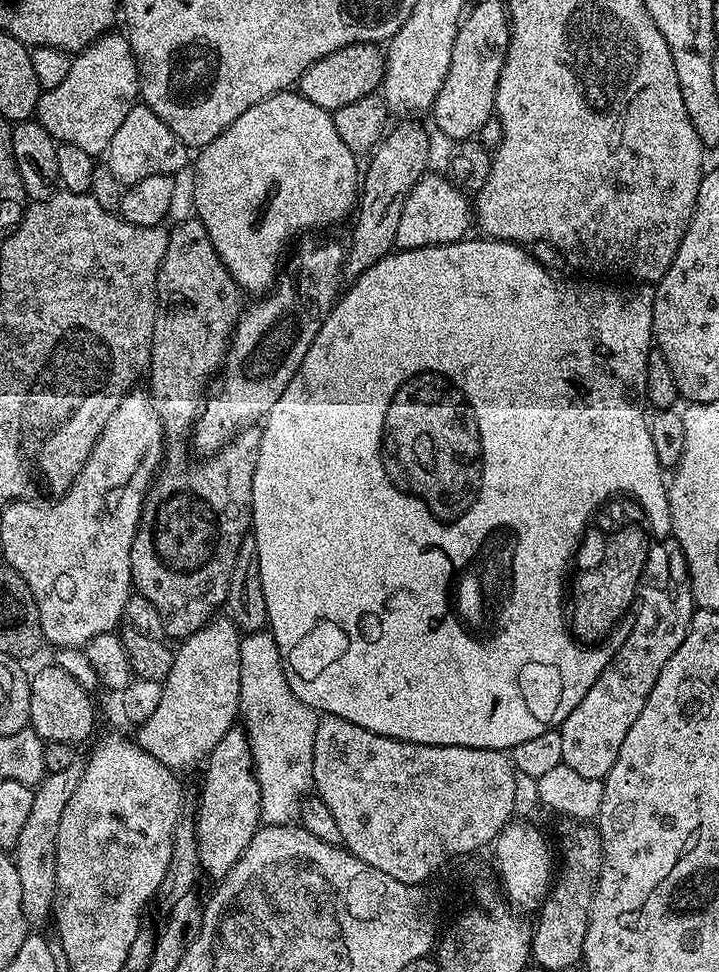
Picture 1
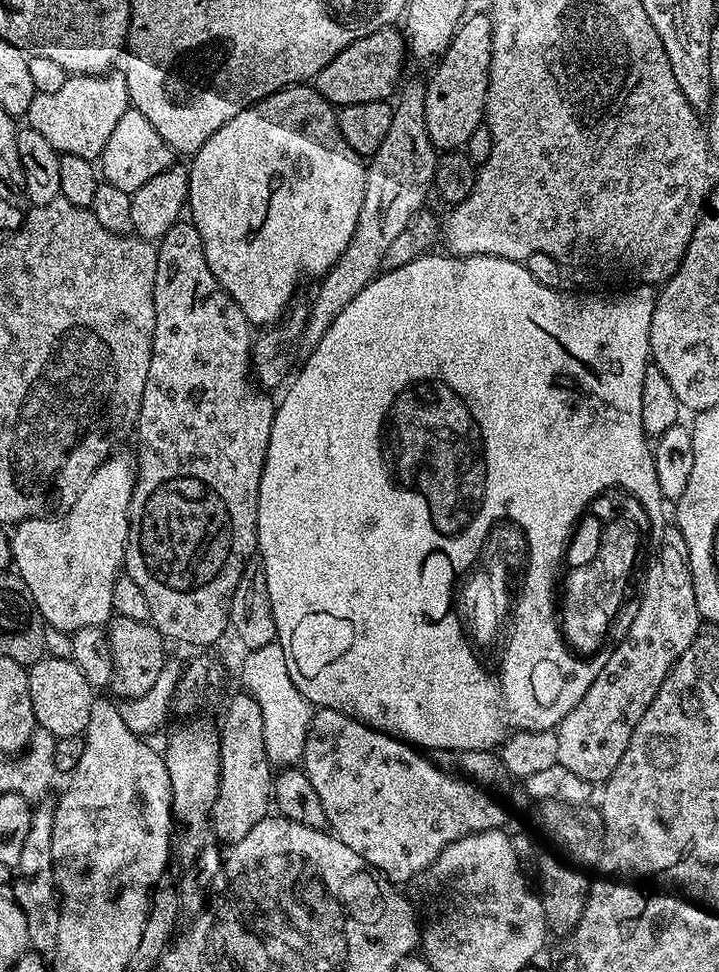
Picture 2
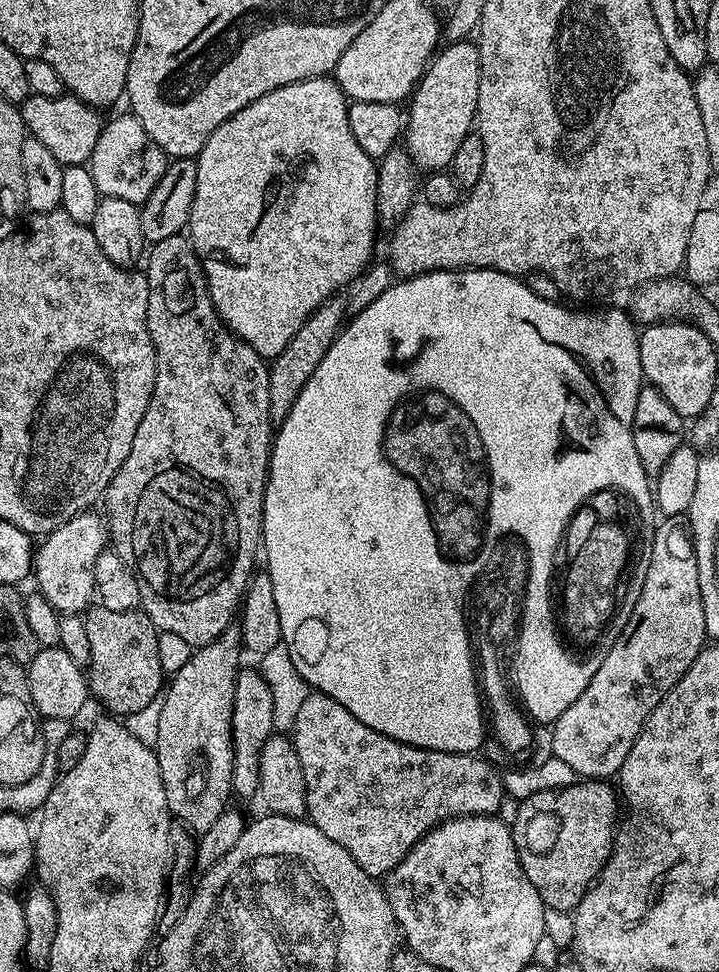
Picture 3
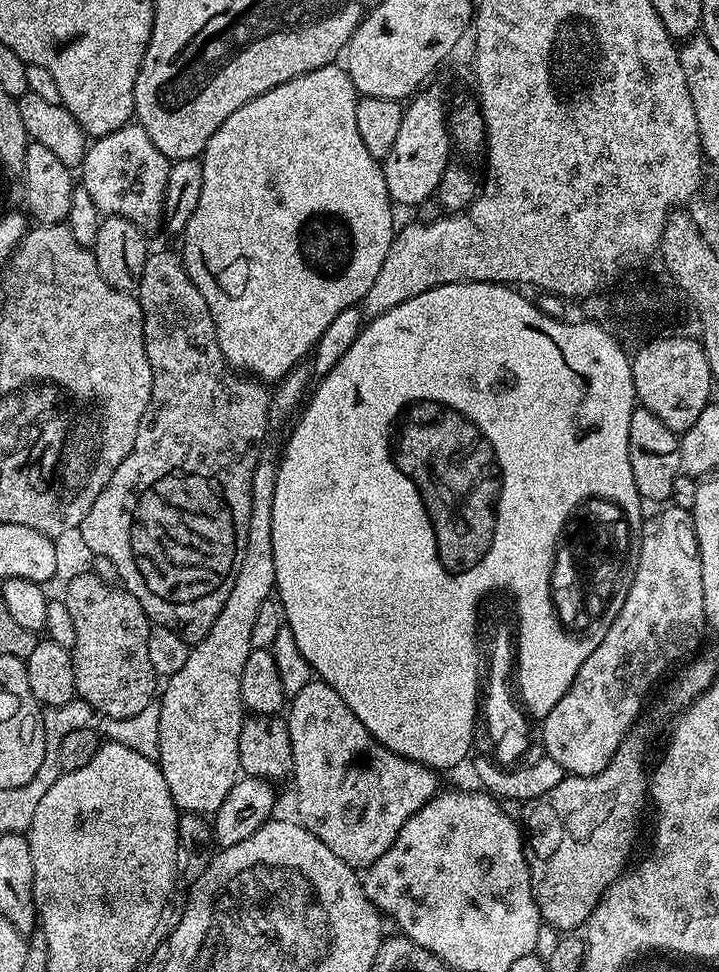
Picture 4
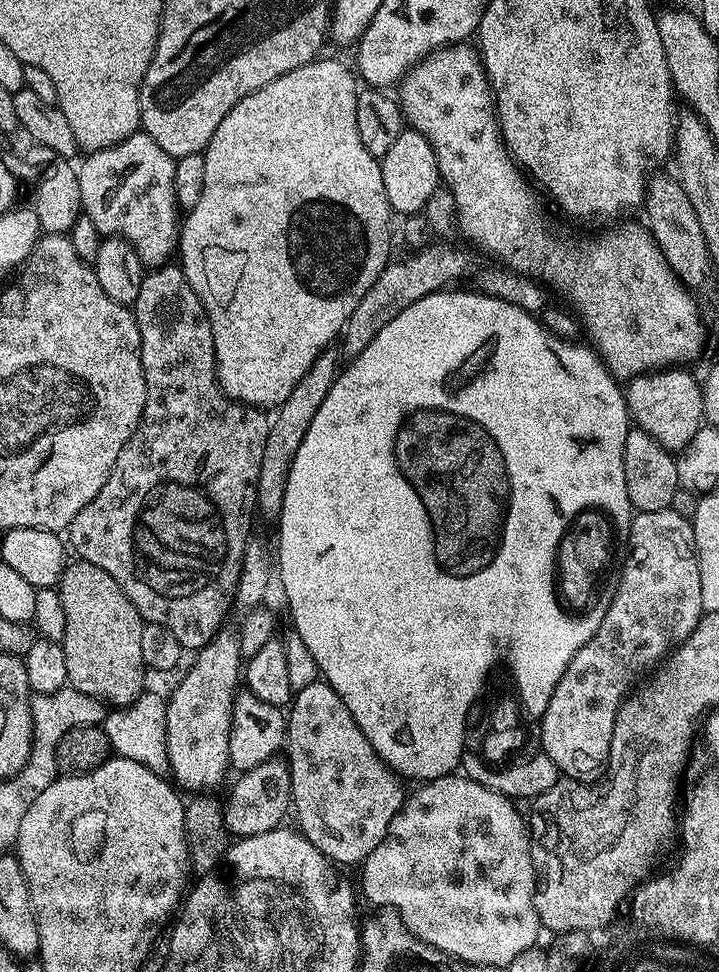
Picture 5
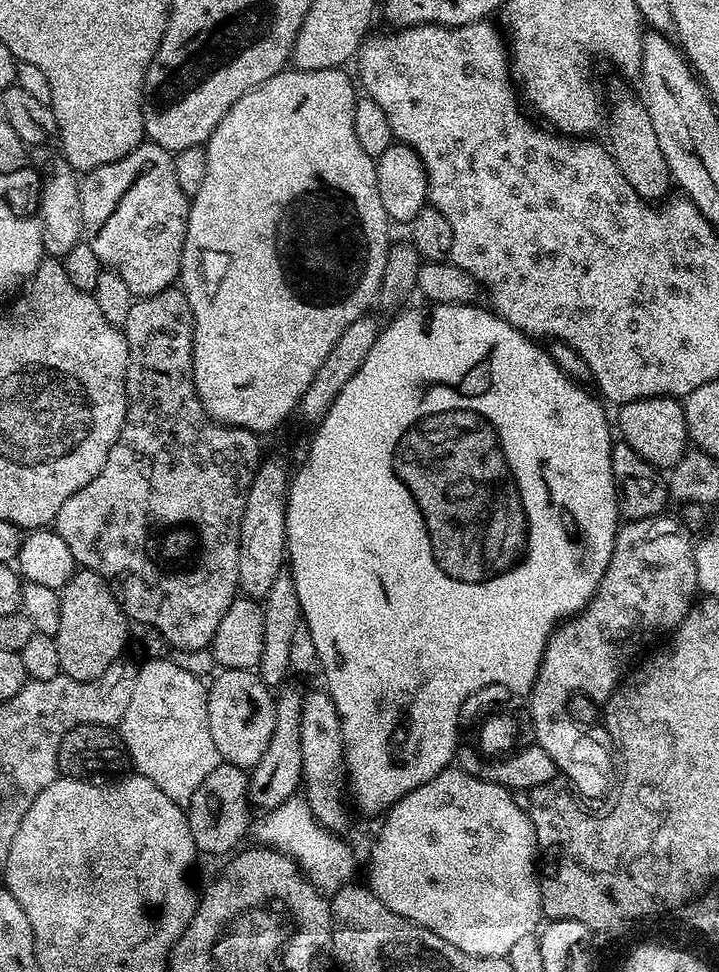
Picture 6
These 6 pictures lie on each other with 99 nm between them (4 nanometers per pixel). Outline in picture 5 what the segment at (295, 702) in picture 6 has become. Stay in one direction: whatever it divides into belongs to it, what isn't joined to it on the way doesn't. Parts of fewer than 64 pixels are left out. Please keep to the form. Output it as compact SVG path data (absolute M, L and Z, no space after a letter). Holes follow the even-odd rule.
M273 758L254 766L254 770L241 772L235 777L236 785L232 788L224 804L224 821L233 837L243 838L254 834L266 834L281 827L284 815L289 815L292 802L292 778L288 761Z

